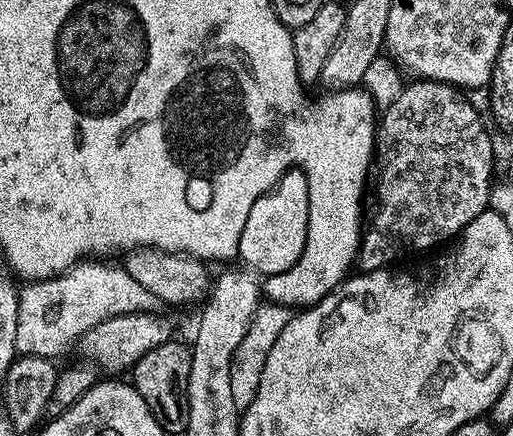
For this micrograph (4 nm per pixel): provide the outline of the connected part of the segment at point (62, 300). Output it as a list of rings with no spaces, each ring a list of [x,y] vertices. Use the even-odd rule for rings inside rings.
[[[87,257],[74,263],[67,271],[52,276],[51,279],[27,281],[19,287],[19,304],[17,305],[17,352],[19,355],[36,355],[54,360],[67,346],[76,344],[89,329],[101,325],[109,317],[122,315],[124,311],[154,312],[157,300],[149,289],[144,289],[138,281],[129,277],[126,266],[114,267],[111,261],[96,261]]]

